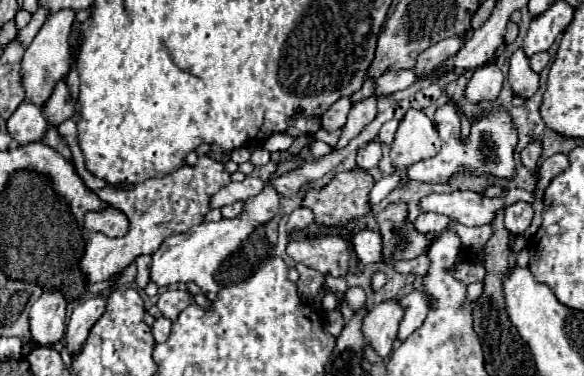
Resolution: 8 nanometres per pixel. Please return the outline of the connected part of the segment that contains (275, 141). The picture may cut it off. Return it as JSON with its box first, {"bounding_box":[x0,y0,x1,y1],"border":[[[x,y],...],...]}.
{"bounding_box":[264,133,294,151],"border":[[[276,133],[276,135],[272,135],[272,137],[266,141],[264,147],[266,147],[268,151],[286,151],[292,143],[294,143],[294,137],[292,137],[292,135]]]}

